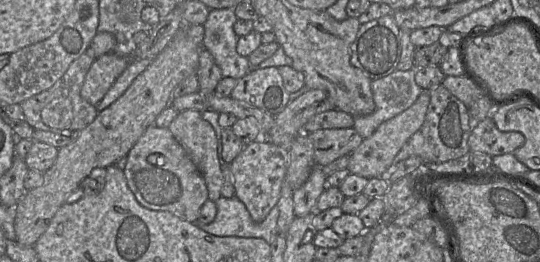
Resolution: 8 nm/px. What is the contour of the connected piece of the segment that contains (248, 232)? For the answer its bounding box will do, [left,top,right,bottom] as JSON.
[201,197,279,245]

